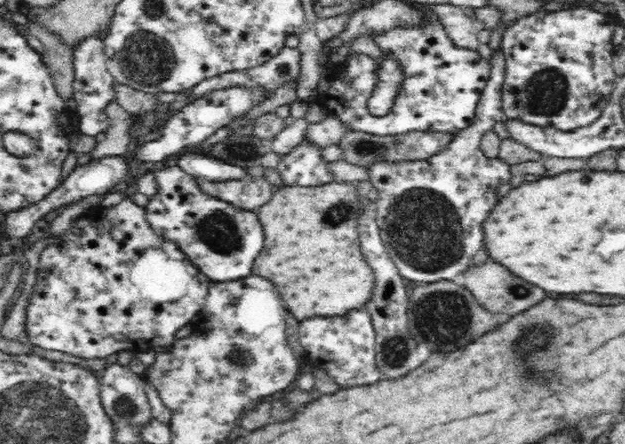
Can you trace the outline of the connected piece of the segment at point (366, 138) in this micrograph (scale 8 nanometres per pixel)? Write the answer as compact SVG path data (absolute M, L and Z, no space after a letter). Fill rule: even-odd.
M354 130L352 133L346 133L346 137L340 141L340 146L344 148L344 161L364 167L378 157L385 157L391 161L428 158L430 155L440 153L450 143L452 136L453 134L441 131L410 131L410 133L382 136Z

